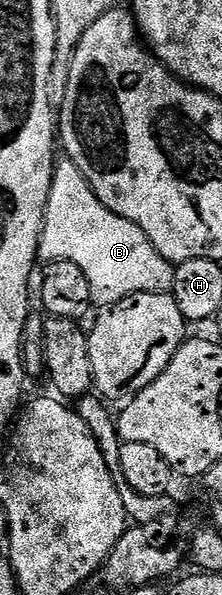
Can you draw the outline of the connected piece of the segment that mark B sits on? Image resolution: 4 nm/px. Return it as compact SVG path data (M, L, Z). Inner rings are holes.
M68 157L62 158L56 164L53 172L53 184L49 190L47 203L45 205L45 216L41 226L41 240L37 246L37 254L42 260L52 261L54 259L70 259L75 261L87 273L87 281L91 285L91 293L98 308L104 309L117 303L120 299L126 299L128 295L137 295L141 291L160 291L169 293L173 290L174 264L165 259L157 252L155 245L129 219L123 218L119 213L107 209L103 201L91 189L87 177Z

